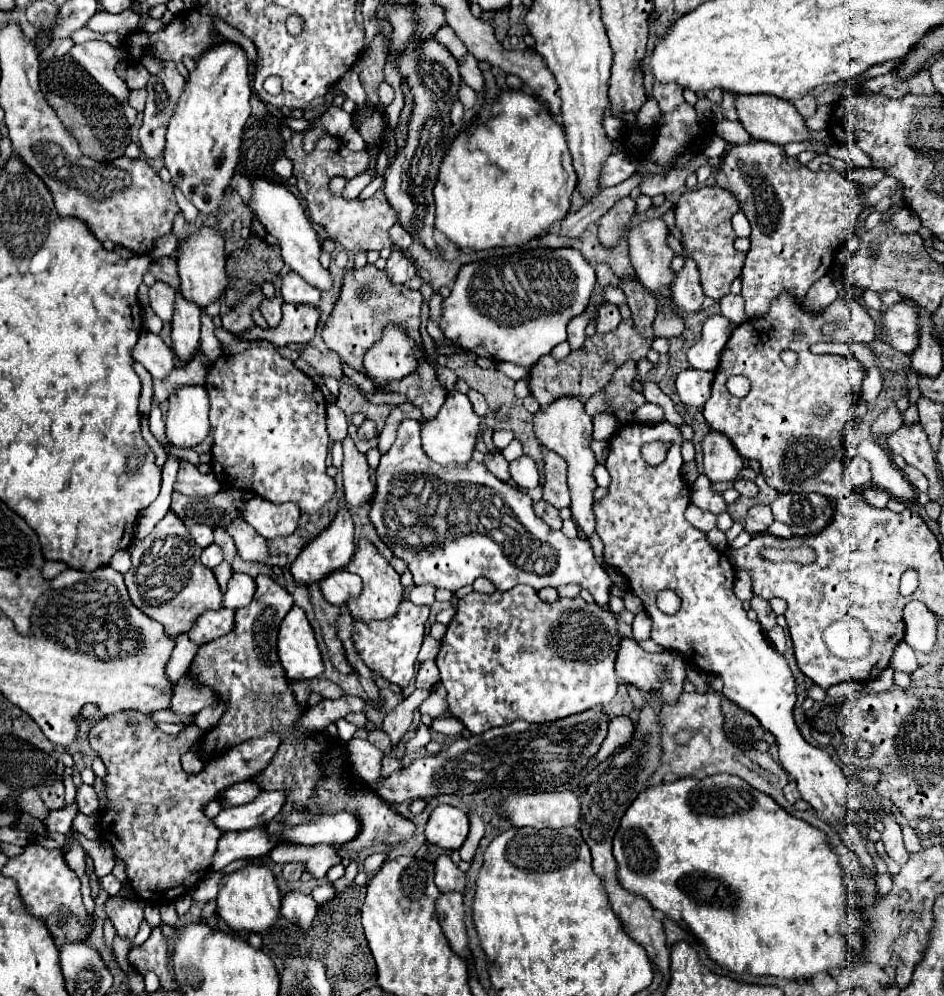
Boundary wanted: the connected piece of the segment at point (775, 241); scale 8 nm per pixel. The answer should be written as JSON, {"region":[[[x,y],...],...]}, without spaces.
{"region":[[[750,140],[746,144],[728,146],[728,150],[720,158],[716,186],[730,190],[738,198],[740,208],[748,216],[752,226],[752,246],[746,254],[746,264],[740,276],[742,298],[746,300],[746,314],[750,320],[766,316],[772,300],[778,298],[778,294],[782,292],[788,292],[794,300],[802,302],[808,288],[828,272],[834,260],[834,252],[842,246],[842,242],[846,242],[852,236],[852,226],[856,224],[858,216],[866,210],[866,206],[874,206],[882,198],[890,198],[898,192],[896,178],[886,176],[866,194],[858,194],[858,186],[840,172],[812,172],[806,166],[802,166],[796,158],[788,158],[784,146],[762,140]]]}

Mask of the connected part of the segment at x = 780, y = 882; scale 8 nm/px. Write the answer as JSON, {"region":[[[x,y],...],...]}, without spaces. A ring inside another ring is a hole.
{"region":[[[714,774],[714,776],[706,776],[702,780],[680,778],[676,782],[664,782],[658,786],[650,786],[648,790],[638,794],[636,802],[632,802],[628,806],[626,814],[622,816],[622,822],[612,840],[612,850],[614,850],[616,864],[618,864],[618,882],[622,882],[622,886],[626,890],[630,890],[634,894],[642,894],[652,904],[652,908],[662,910],[676,924],[680,924],[680,918],[682,918],[684,924],[704,942],[708,956],[732,972],[738,972],[738,974],[748,972],[754,976],[770,974],[770,976],[782,976],[782,978],[792,978],[792,980],[806,980],[806,978],[812,978],[816,972],[836,974],[846,964],[848,948],[852,946],[856,954],[862,948],[860,936],[848,938],[848,936],[852,936],[854,930],[862,932],[864,922],[860,920],[860,910],[856,916],[852,916],[854,906],[848,904],[848,894],[846,894],[846,886],[844,886],[844,870],[838,862],[838,856],[830,850],[824,832],[816,830],[814,826],[806,824],[804,820],[790,816],[772,798],[758,792],[756,788],[752,788],[738,776]]]}

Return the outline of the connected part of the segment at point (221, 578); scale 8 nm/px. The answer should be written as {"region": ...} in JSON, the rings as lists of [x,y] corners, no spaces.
{"region":[[[226,560],[220,562],[220,566],[214,568],[214,574],[216,574],[216,580],[218,580],[218,584],[220,584],[220,590],[226,592],[226,584],[228,584],[228,580],[230,580],[230,576],[232,576],[230,564],[228,564]]]}

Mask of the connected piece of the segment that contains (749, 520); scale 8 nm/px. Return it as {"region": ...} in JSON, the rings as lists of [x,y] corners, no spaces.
{"region":[[[756,504],[748,510],[747,516],[744,518],[744,530],[750,534],[760,534],[760,532],[766,532],[772,522],[774,522],[774,516],[770,506]]]}

